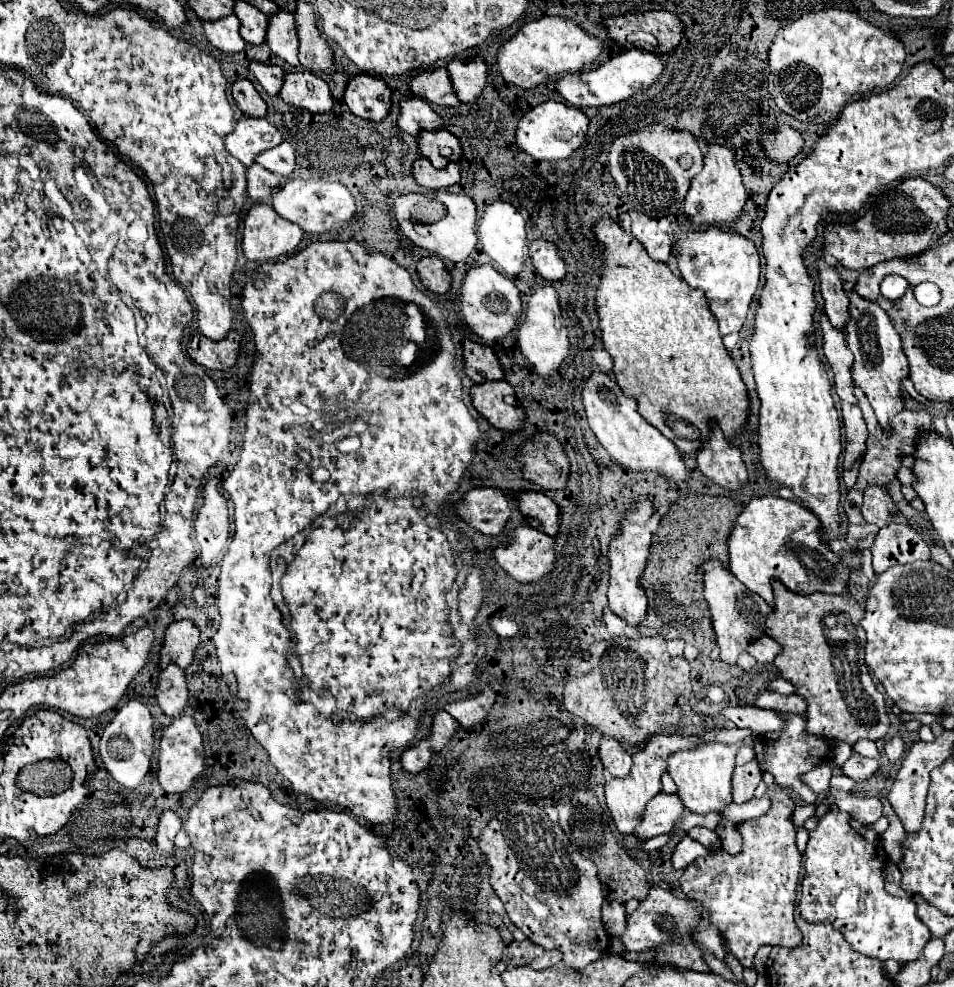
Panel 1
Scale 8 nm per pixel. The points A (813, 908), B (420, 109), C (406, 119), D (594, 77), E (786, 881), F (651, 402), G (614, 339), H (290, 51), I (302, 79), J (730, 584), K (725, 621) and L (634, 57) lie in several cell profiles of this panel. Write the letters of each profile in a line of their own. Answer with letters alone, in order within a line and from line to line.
A
B C
D L
E
F G
H
I
J K

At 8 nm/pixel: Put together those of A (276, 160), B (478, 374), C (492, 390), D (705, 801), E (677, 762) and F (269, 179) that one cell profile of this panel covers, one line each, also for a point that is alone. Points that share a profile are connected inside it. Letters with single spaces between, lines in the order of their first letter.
A
B
C
D E
F

